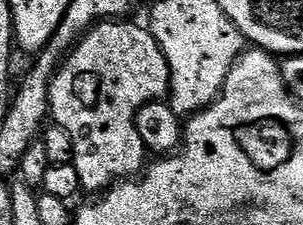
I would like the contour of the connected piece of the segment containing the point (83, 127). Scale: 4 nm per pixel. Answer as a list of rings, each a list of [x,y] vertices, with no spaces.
[[[114,18],[93,25],[61,61],[49,83],[52,123],[71,134],[72,164],[78,171],[81,188],[85,192],[97,192],[93,194],[104,193],[114,184],[136,177],[146,167],[147,149],[143,138],[139,138],[137,112],[143,106],[164,101],[171,91],[167,58],[153,33],[148,27],[125,23],[129,22]]]

